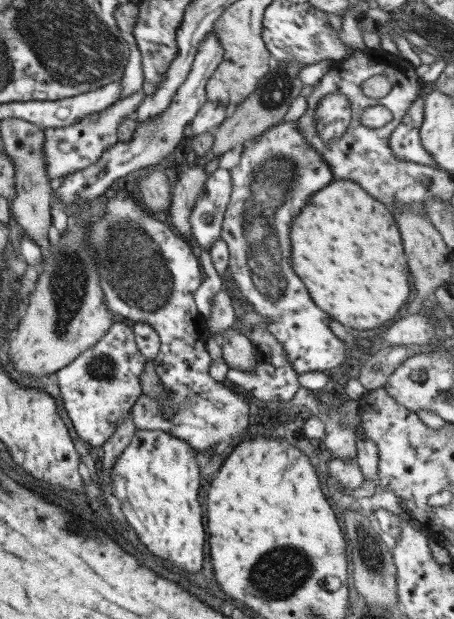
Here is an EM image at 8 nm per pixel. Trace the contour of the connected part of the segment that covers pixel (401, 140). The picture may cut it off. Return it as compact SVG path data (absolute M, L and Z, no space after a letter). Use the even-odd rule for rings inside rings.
M425 95L417 97L413 105L407 109L405 117L389 137L389 149L397 161L411 161L417 165L437 167L437 163L431 159L427 149L423 149L423 143L419 139L419 127L423 123L423 103Z

